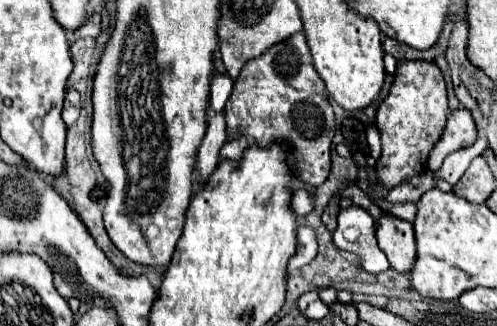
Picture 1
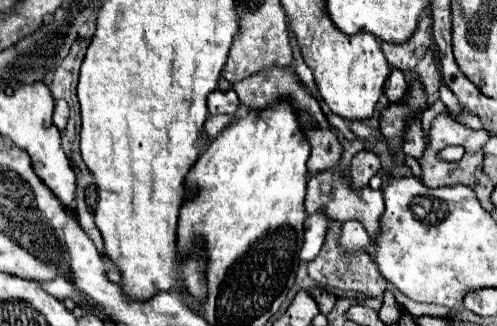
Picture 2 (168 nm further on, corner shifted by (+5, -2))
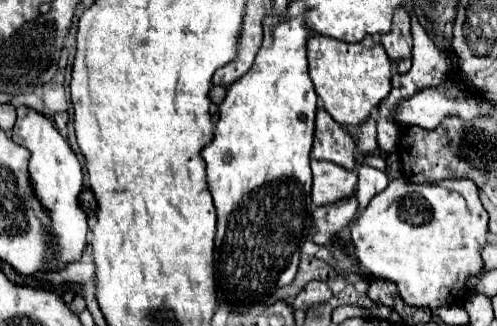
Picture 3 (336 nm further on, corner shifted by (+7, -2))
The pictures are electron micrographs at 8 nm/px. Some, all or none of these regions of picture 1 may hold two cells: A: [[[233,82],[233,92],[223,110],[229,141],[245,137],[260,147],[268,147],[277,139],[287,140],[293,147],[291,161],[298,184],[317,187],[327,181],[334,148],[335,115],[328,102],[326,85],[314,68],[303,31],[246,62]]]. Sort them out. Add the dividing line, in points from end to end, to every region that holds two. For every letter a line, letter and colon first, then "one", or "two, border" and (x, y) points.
A: one

